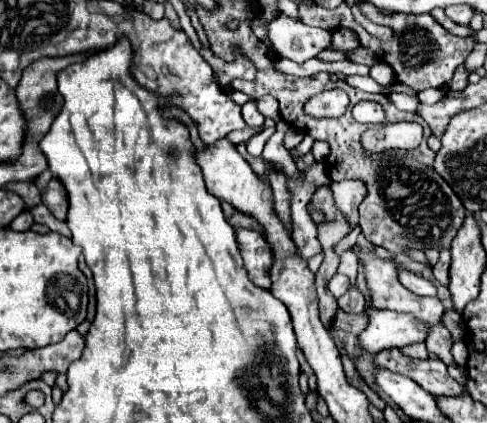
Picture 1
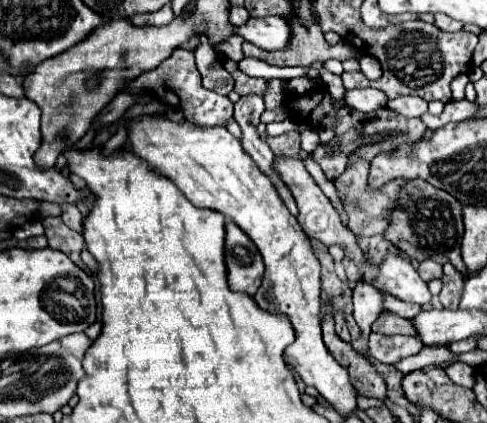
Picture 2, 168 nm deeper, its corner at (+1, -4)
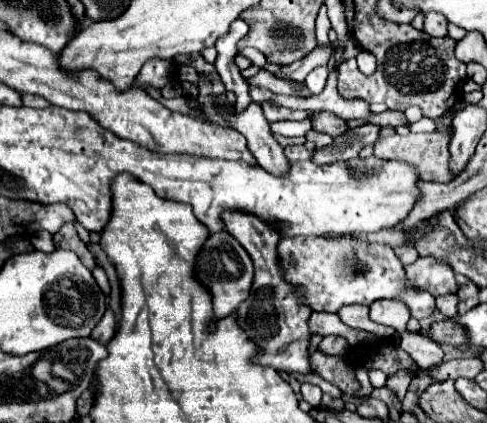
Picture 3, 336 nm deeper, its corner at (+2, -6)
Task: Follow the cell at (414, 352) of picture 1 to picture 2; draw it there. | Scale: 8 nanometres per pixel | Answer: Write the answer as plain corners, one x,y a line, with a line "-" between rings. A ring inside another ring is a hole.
370,333
370,355
380,363
396,363
408,355
416,355
422,347
424,343
410,335

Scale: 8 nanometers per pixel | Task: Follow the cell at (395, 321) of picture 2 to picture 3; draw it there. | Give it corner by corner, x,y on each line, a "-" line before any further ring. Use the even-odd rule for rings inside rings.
439,321
439,323
431,323
429,331
427,331
427,337
439,345
461,345
465,343
465,335
463,335
463,329
453,325
451,321
447,323
445,321

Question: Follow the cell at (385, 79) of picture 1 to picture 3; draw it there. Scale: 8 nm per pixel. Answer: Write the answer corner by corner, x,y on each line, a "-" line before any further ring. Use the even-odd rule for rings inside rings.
361,51
357,55
357,63
359,63
359,69
363,75
373,75
375,73
375,57
367,51

